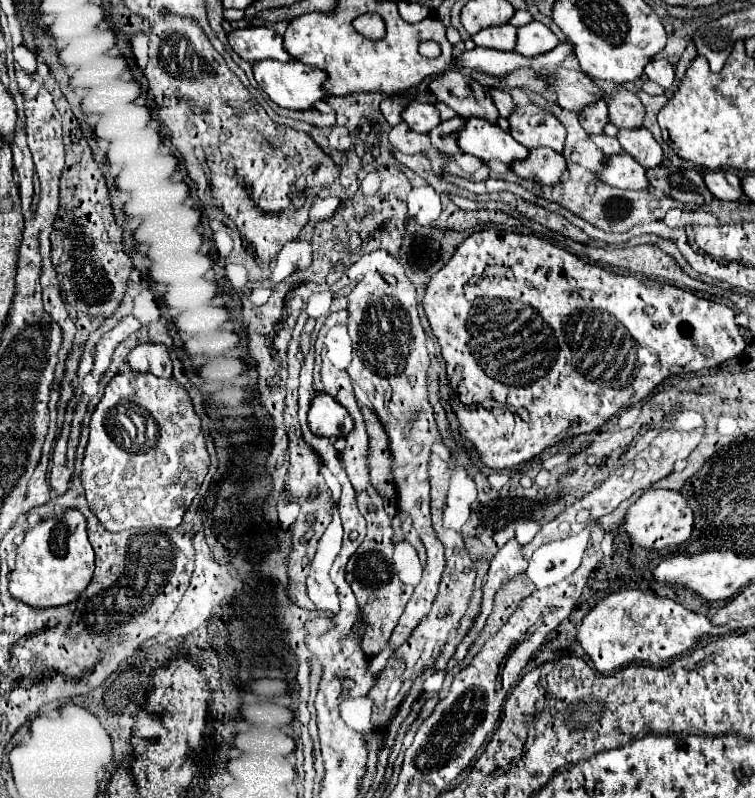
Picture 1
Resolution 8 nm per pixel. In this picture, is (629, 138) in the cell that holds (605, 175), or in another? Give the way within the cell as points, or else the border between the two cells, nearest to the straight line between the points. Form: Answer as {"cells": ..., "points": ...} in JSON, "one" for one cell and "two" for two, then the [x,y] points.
{"cells":"two","points":[[623,151],[629,153],[629,155],[633,157],[633,159],[635,159],[635,161],[637,161],[639,165],[642,165],[646,170]]}

